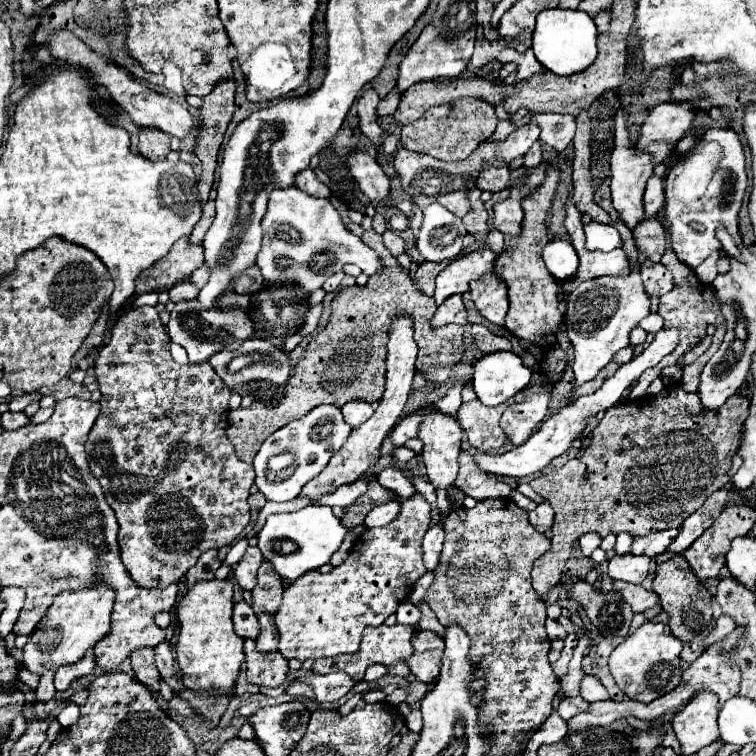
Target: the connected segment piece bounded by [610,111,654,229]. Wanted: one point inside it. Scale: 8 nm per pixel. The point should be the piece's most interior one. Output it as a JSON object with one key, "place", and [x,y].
{"place":[630,170]}

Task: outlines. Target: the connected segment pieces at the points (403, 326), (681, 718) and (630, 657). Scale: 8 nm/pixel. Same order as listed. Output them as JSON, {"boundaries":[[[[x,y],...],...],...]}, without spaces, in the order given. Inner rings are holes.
{"boundaries":[[[[394,317],[390,331],[388,331],[388,357],[386,357],[386,391],[384,397],[380,399],[378,409],[374,411],[374,415],[362,423],[360,427],[352,429],[352,435],[348,437],[348,441],[344,443],[344,449],[340,449],[336,455],[332,455],[332,461],[324,467],[324,471],[320,475],[316,475],[312,481],[308,481],[302,489],[300,495],[310,497],[310,499],[318,499],[324,493],[334,491],[336,487],[344,485],[344,483],[352,483],[356,481],[360,475],[368,473],[370,467],[374,465],[374,461],[380,455],[380,445],[384,441],[384,437],[388,435],[388,431],[398,423],[400,419],[400,411],[408,401],[408,395],[412,391],[412,379],[416,373],[416,355],[418,355],[418,345],[414,341],[414,329],[412,329],[412,317]]],[[[712,691],[696,693],[682,711],[676,713],[672,729],[680,741],[682,755],[700,751],[718,739],[718,697]]],[[[646,621],[610,653],[608,667],[616,685],[626,693],[626,697],[640,703],[650,703],[656,697],[662,697],[664,693],[676,689],[676,685],[680,683],[680,651],[682,641],[678,637],[664,635],[662,623]]]]}

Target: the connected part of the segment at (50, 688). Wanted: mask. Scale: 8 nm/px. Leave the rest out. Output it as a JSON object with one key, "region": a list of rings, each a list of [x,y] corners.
{"region":[[[44,673],[44,675],[40,677],[40,685],[38,685],[38,689],[34,691],[34,693],[36,693],[36,701],[34,701],[34,705],[38,705],[38,703],[46,703],[48,699],[54,697],[56,689],[54,689],[54,685],[52,685],[52,677],[54,677],[54,673]]]}

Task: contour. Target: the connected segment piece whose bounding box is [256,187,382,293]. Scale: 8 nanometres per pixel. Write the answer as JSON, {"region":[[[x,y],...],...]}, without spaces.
{"region":[[[296,187],[272,191],[262,229],[264,239],[256,265],[266,281],[296,281],[300,289],[312,293],[320,289],[330,275],[342,271],[346,263],[358,265],[366,275],[374,275],[382,267],[378,255],[344,227],[338,211],[328,199],[310,197]]]}

